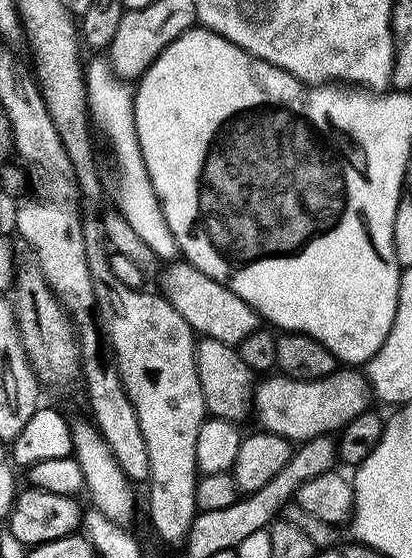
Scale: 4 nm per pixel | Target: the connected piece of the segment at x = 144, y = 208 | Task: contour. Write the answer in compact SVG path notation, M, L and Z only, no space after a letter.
M102 74L89 75L88 102L96 115L97 125L98 122L102 125L102 130L106 133L111 148L114 149L114 162L118 165L118 194L122 197L120 209L125 214L132 232L136 232L136 236L140 236L140 240L144 240L144 244L152 248L158 259L177 259L180 251L176 244L176 236L172 236L168 220L164 220L162 205L157 192L154 191L154 185L150 182L142 149L138 143L138 133L134 123L133 93L129 89L126 91L121 81L110 78L105 78Z

